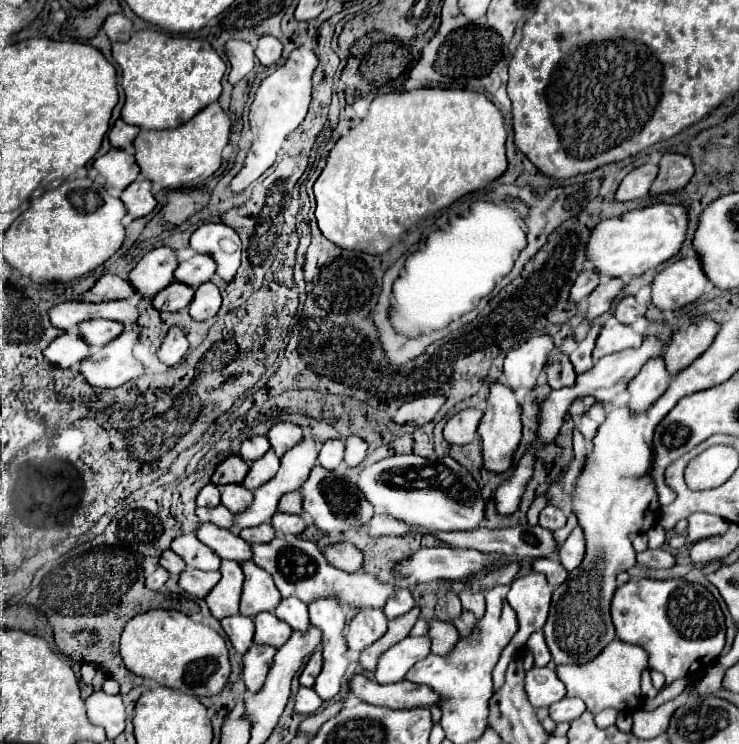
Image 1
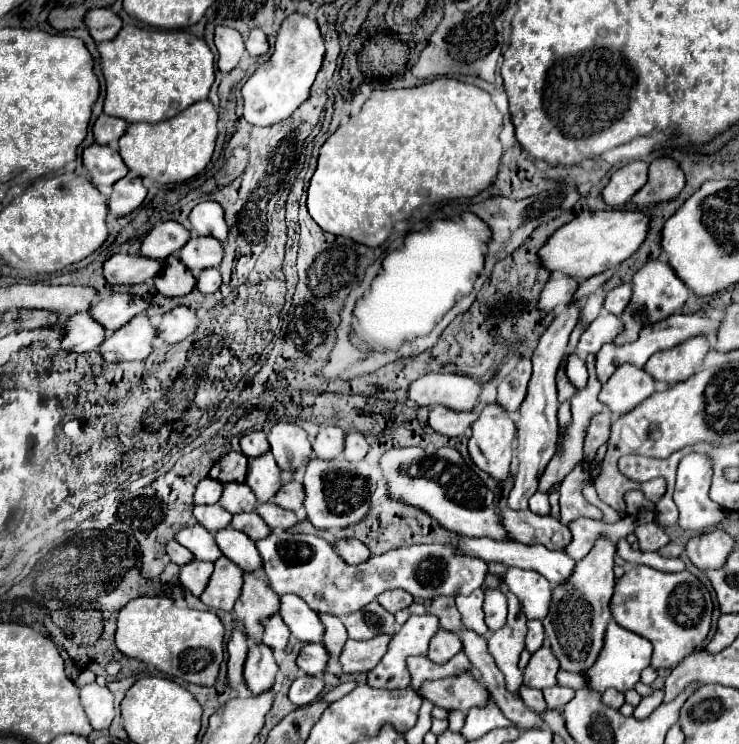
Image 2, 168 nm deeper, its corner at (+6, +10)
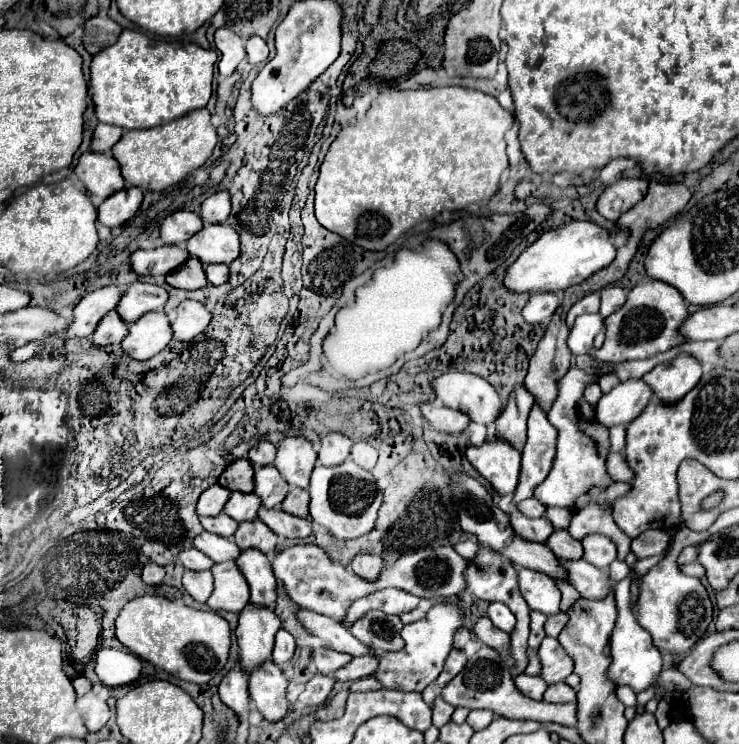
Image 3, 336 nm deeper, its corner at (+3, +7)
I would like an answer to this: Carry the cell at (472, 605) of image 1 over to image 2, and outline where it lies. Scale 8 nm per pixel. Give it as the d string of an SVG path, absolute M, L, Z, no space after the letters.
M484 593L456 597L456 607L462 615L462 623L480 635L484 635L488 631L488 627L484 623L484 613L482 613L482 601L484 601Z

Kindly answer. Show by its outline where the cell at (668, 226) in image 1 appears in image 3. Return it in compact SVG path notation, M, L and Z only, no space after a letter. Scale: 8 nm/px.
M571 222L559 226L555 230L543 232L539 240L535 240L521 256L507 266L503 286L509 292L563 292L569 286L581 284L597 272L605 268L615 258L615 246L609 240L609 232L593 222Z

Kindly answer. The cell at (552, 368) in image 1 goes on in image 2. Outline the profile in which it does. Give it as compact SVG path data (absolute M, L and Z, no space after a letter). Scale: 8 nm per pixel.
M570 353L566 359L564 359L564 369L566 369L566 377L572 381L572 385L576 385L578 389L582 389L588 381L588 371L586 371L586 363Z

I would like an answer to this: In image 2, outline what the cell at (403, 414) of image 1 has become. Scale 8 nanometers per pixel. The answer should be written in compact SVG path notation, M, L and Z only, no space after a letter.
M430 373L410 385L408 403L418 407L442 403L456 411L474 411L478 409L480 391L480 383L470 377Z

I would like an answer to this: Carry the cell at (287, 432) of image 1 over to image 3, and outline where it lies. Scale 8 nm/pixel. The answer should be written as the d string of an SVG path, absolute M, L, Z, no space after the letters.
M303 436L285 438L277 446L275 468L279 470L279 474L291 486L307 488L309 486L309 476L313 472L315 462L317 462L317 454L315 454L311 442Z

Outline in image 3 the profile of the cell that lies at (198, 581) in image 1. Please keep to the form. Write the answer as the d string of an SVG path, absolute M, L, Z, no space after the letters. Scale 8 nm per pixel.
M185 570L183 586L197 602L207 602L207 598L213 592L213 574L209 570L203 570L203 572Z

